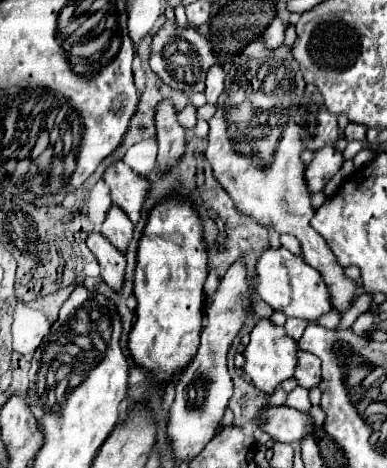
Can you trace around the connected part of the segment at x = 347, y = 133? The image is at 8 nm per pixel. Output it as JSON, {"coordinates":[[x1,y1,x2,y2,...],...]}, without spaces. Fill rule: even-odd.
{"coordinates":[[350,123,350,125,344,129,344,137,346,137,348,141,354,141,354,139,362,141,362,139,366,139,366,127,364,127,364,125,356,125,356,123]]}

